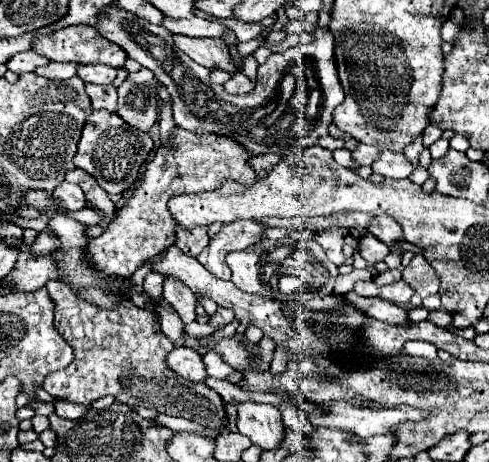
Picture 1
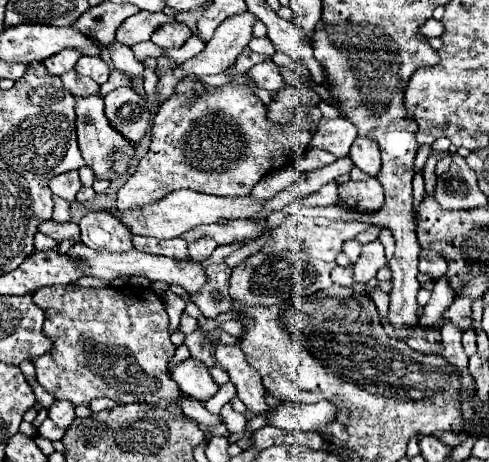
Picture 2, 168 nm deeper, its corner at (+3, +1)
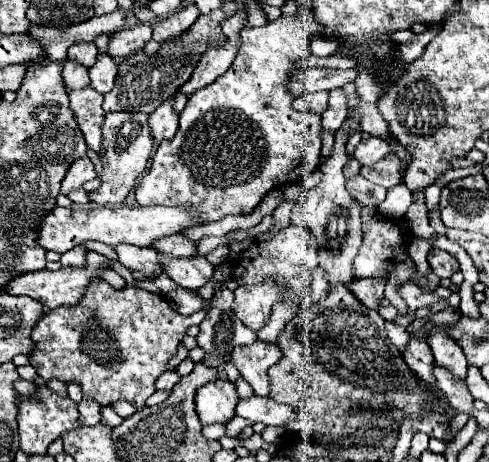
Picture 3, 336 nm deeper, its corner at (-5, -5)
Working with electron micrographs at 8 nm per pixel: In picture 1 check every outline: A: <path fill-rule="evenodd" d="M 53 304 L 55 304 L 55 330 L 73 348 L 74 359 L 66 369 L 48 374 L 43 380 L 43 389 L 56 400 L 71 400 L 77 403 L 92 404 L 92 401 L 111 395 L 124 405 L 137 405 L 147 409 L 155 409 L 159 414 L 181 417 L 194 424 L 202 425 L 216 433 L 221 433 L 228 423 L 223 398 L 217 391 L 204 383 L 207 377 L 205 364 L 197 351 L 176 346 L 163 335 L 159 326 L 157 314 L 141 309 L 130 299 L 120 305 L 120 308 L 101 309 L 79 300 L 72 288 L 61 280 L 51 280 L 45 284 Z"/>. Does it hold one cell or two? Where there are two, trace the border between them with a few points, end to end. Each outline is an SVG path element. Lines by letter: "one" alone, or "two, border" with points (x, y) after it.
A: two, border (176, 346), (165, 356), (166, 364), (180, 376), (189, 380), (203, 382)

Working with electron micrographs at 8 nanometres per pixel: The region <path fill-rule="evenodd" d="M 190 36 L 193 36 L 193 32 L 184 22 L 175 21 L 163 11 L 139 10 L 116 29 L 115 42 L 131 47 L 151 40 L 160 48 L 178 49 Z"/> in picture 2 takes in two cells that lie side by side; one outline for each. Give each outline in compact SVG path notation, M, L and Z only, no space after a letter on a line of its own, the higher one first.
M139 10L136 14L124 20L121 26L116 29L115 42L131 47L139 42L151 40L155 29L167 21L175 21L175 18L167 16L163 11Z
M167 21L155 29L151 41L160 48L178 49L183 46L190 36L193 36L193 32L184 22Z

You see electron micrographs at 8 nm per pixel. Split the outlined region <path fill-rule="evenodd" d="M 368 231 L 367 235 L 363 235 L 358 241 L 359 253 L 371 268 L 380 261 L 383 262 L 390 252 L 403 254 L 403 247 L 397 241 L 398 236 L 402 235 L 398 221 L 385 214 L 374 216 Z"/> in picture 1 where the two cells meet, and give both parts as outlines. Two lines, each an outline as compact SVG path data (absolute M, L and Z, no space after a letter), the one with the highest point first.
M385 214L374 216L368 231L375 235L379 241L387 245L390 252L403 254L403 247L397 241L398 236L402 235L402 228L398 221L394 221L394 219Z
M368 232L367 235L363 235L358 241L359 253L361 253L361 257L369 263L368 265L370 265L371 268L380 261L383 262L385 256L390 253L390 249L387 248L387 245L379 241L371 232Z

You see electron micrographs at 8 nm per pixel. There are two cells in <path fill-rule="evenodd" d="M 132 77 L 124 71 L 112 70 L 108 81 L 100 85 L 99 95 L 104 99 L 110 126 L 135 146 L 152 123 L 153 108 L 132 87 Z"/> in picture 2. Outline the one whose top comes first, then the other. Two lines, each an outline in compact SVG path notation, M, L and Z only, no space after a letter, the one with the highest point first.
M112 70L109 74L108 81L100 85L100 97L106 97L109 92L116 90L116 88L132 87L132 77L133 75L124 73L124 71Z
M120 87L103 97L108 123L129 143L137 145L152 123L152 106L133 87Z

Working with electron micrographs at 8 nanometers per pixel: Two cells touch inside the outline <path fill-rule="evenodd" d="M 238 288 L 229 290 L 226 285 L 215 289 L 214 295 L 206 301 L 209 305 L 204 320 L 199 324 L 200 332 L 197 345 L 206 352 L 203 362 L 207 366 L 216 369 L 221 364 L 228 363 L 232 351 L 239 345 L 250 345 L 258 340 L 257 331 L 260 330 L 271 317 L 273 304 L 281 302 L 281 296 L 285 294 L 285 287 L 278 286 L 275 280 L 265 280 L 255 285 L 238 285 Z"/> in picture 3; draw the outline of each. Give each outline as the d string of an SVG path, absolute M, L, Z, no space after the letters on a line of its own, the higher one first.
M265 280L255 285L238 285L234 290L233 313L248 326L258 331L268 323L273 304L281 302L285 287L278 286L275 280Z
M226 285L220 286L220 289L215 289L212 298L206 301L206 304L209 305L209 309L206 311L202 323L199 324L200 332L198 336L195 336L197 345L206 351L203 359L204 364L213 367L213 369L216 369L221 364L228 363L232 351L235 350L236 346L250 345L258 340L257 331L249 329L248 326L245 326L240 318L237 318L236 314L233 313L233 299L234 294Z

